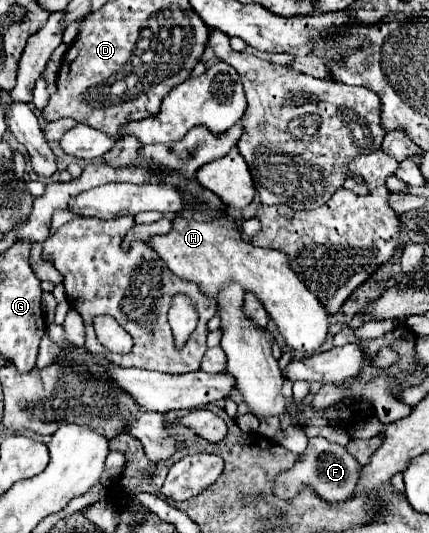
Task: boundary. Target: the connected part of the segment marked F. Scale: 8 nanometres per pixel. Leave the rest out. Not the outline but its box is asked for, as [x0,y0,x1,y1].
[274,437,358,501]

